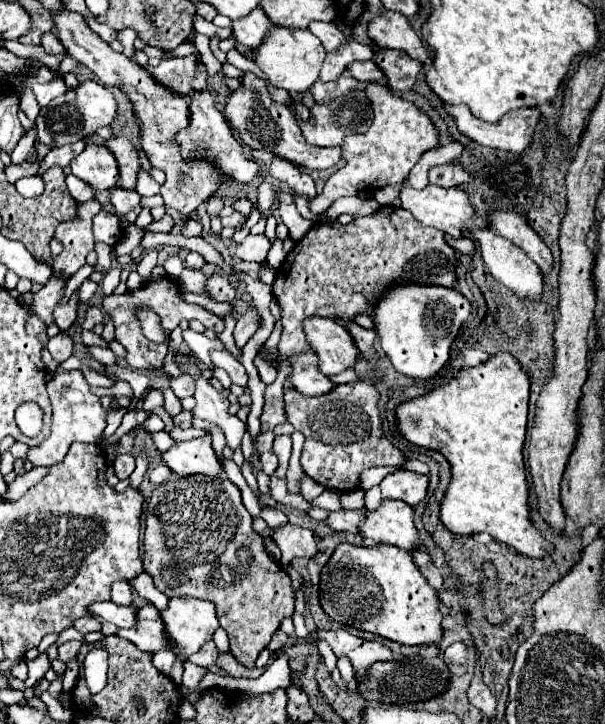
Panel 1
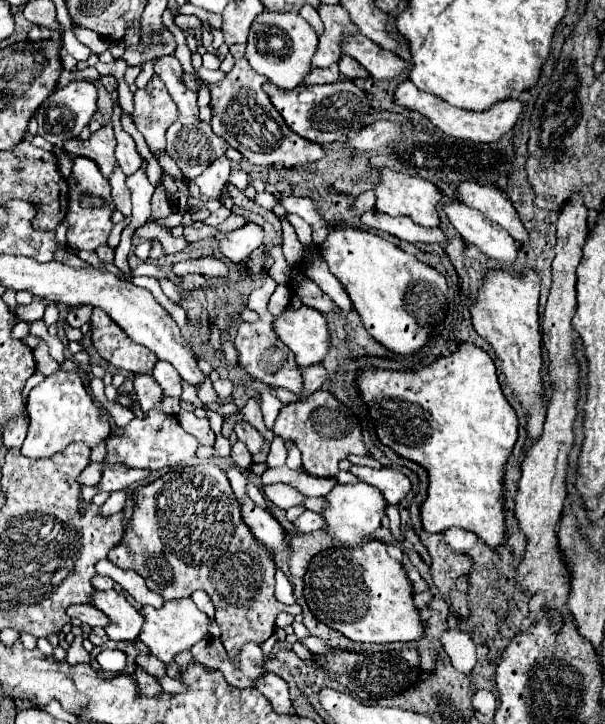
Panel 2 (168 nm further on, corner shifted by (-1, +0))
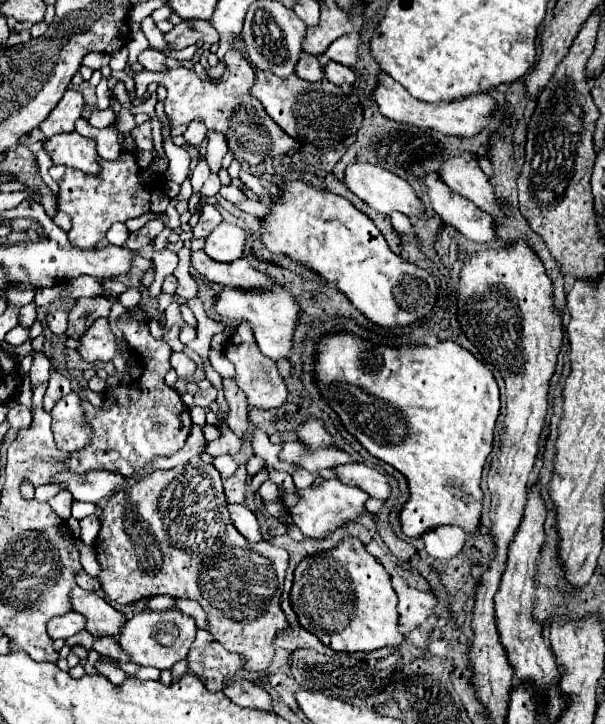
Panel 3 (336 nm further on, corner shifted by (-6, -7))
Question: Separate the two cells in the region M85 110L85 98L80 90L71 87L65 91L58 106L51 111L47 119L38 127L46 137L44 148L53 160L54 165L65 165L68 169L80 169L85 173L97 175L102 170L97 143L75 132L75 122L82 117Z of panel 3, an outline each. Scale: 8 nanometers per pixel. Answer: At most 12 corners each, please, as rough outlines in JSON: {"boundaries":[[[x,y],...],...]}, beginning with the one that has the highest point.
{"boundaries":[[[80,90],[65,91],[38,127],[46,139],[75,132],[85,110]],[[77,132],[46,139],[54,165],[102,170],[96,141]]]}

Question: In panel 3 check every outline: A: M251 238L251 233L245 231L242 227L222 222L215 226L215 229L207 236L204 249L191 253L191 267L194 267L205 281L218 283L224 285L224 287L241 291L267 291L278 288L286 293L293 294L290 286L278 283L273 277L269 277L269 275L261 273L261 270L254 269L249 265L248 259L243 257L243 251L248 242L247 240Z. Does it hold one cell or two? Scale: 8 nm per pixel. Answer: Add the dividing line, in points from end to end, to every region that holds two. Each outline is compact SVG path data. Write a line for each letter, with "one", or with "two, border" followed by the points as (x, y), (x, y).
A: two, border (202, 250), (220, 262), (229, 262), (243, 257)

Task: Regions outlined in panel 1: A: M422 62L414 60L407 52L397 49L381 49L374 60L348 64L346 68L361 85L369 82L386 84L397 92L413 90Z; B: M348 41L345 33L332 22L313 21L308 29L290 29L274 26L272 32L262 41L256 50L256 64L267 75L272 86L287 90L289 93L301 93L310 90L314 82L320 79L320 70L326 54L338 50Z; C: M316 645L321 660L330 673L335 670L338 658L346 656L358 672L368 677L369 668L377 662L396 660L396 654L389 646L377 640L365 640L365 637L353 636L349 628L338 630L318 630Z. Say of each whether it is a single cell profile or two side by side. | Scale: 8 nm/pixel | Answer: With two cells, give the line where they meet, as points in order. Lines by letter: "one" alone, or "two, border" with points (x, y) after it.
A: two, border (374, 60), (384, 74), (386, 83)
B: two, border (308, 28), (320, 41), (327, 53)
C: two, border (318, 639), (322, 639), (337, 658)

